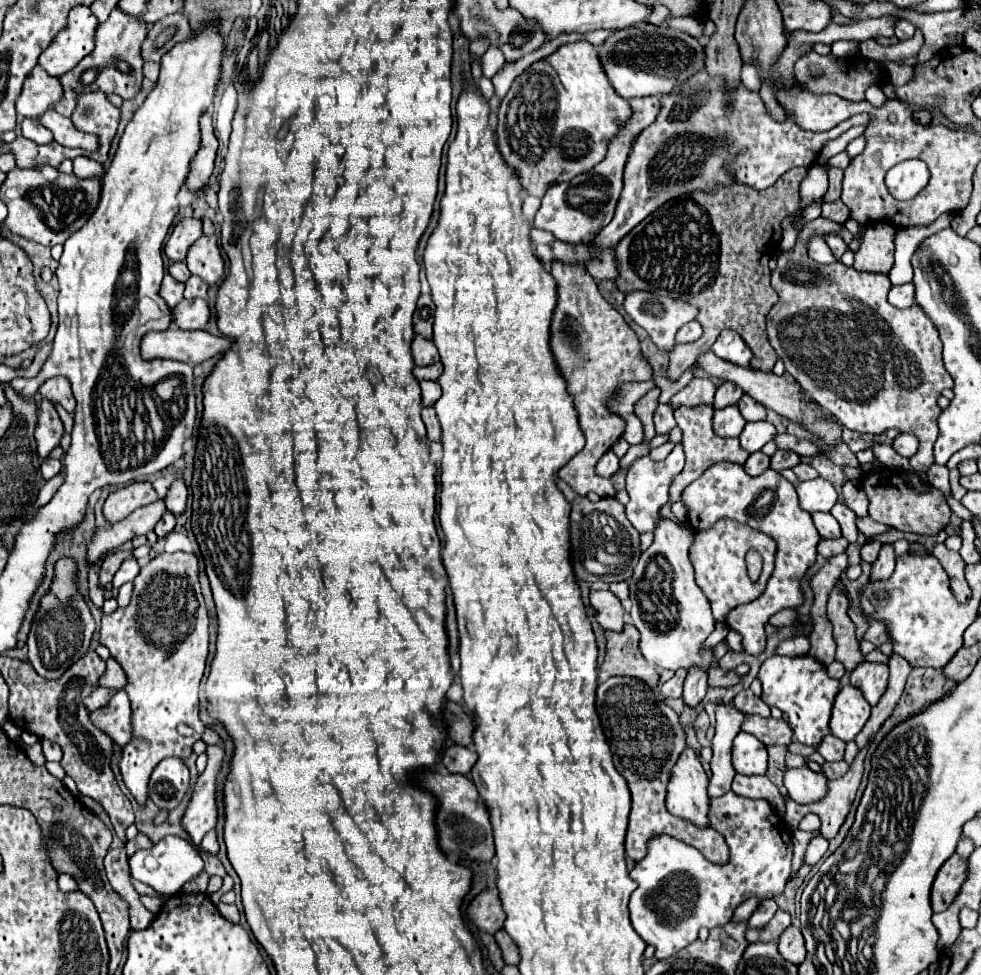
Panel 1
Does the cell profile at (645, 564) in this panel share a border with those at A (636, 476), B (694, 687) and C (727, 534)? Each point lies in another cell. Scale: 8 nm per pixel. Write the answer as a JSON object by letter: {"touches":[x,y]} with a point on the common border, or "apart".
{"A":{"touches":[655,523]},"B":{"touches":[697,666]},"C":{"touches":[697,583]}}

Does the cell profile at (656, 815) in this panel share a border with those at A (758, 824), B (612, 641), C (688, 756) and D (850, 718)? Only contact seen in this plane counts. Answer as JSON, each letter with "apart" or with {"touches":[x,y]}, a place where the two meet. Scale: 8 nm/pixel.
{"A":{"touches":[693,845]},"B":{"touches":[636,678]},"C":{"touches":[666,796]},"D":"apart"}

